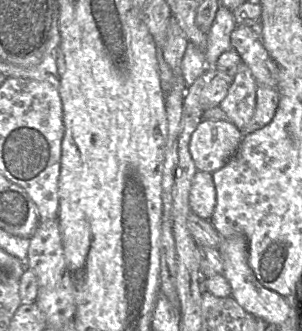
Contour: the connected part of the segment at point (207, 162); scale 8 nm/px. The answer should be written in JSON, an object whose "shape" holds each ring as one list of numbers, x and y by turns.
{"shape":[[202,118,189,143,197,171,213,173,223,168,237,151,243,136,229,120]]}

